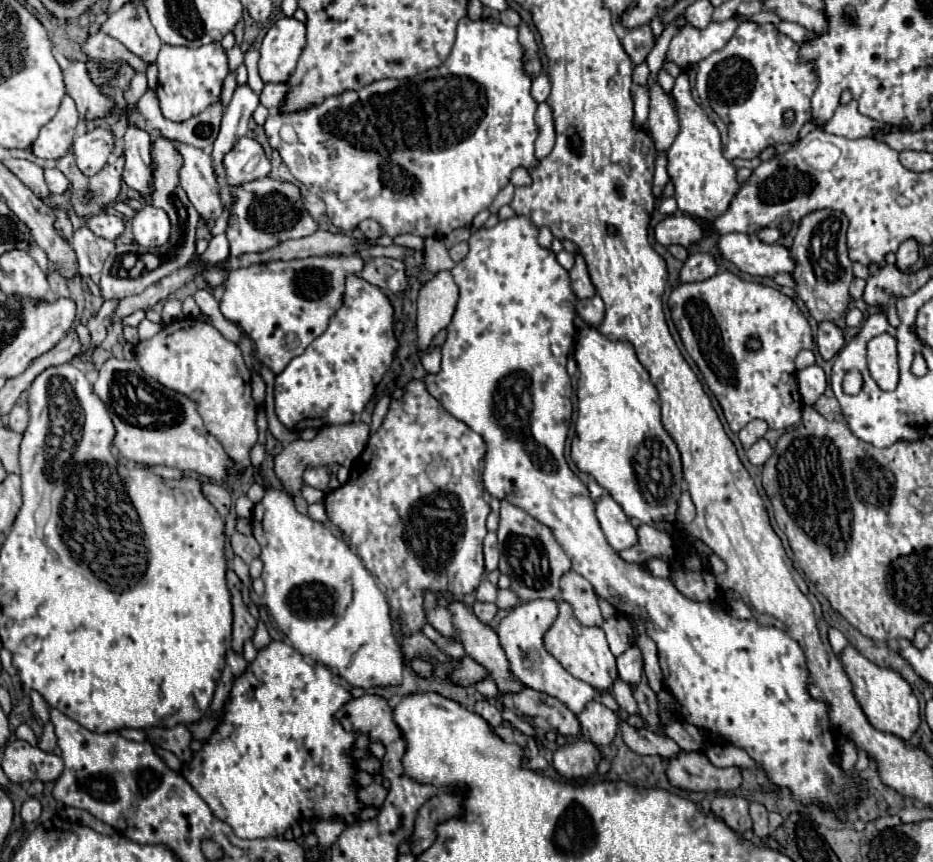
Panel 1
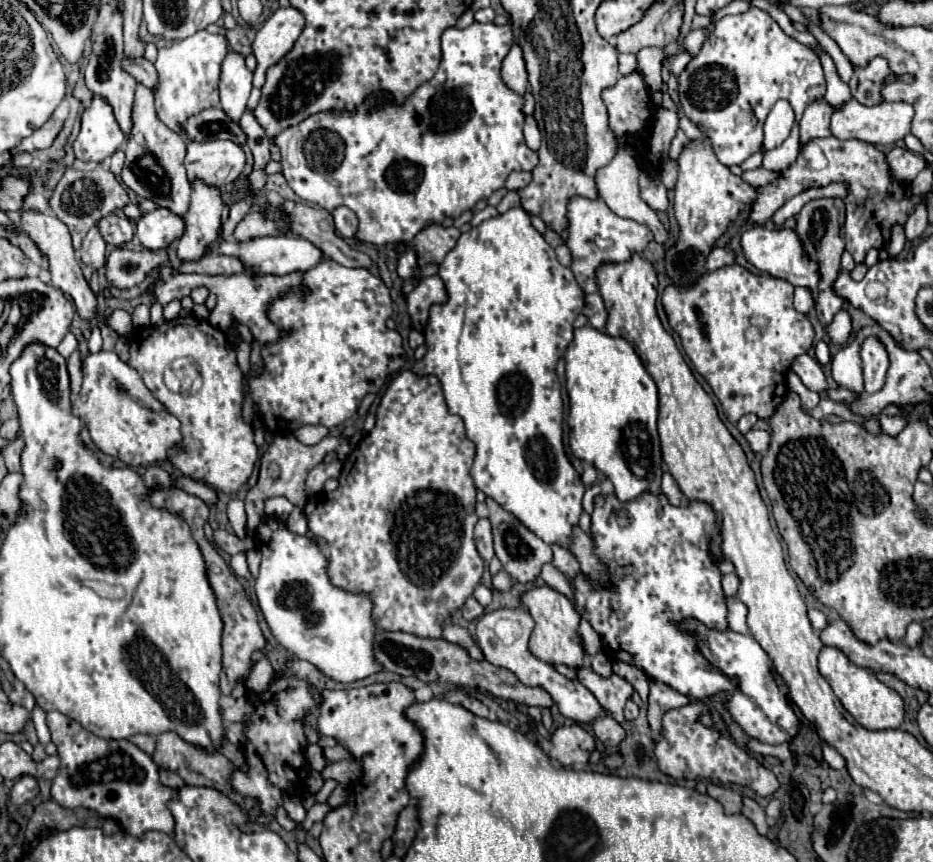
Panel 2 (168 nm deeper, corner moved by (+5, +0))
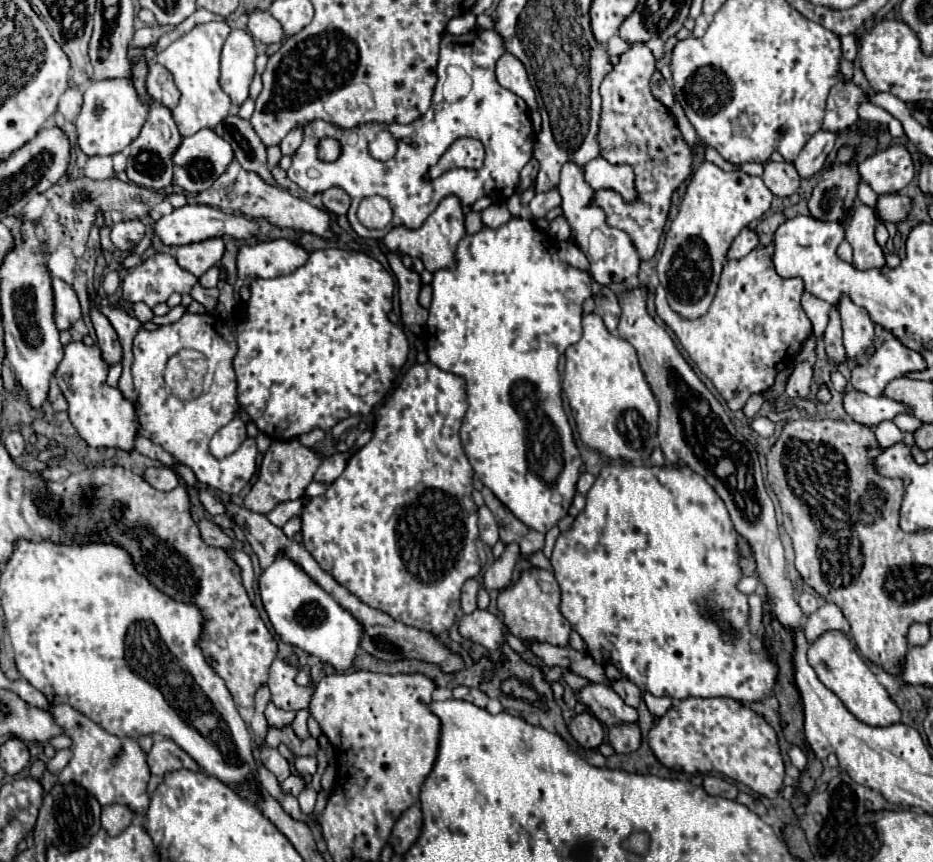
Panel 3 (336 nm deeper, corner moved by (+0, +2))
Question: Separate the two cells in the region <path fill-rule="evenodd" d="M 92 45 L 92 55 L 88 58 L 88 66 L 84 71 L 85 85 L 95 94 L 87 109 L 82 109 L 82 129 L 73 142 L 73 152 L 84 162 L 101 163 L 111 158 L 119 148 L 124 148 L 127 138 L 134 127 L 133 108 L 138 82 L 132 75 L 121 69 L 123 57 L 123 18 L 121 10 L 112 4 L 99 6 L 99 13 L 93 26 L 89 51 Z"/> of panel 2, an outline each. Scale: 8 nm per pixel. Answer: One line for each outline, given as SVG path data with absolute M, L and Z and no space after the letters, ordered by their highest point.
M112 4L99 6L99 13L93 26L89 51L92 45L92 55L88 58L88 66L84 71L85 85L95 94L101 96L112 107L114 117L120 130L126 138L132 133L134 127L133 108L138 82L132 75L121 69L121 57L123 57L123 18L121 10Z
M94 96L92 103L87 109L82 109L82 129L78 130L78 136L73 142L73 152L79 159L84 162L101 163L107 158L111 158L113 153L119 148L124 148L127 138L124 132L120 130L116 121L112 107L101 96Z

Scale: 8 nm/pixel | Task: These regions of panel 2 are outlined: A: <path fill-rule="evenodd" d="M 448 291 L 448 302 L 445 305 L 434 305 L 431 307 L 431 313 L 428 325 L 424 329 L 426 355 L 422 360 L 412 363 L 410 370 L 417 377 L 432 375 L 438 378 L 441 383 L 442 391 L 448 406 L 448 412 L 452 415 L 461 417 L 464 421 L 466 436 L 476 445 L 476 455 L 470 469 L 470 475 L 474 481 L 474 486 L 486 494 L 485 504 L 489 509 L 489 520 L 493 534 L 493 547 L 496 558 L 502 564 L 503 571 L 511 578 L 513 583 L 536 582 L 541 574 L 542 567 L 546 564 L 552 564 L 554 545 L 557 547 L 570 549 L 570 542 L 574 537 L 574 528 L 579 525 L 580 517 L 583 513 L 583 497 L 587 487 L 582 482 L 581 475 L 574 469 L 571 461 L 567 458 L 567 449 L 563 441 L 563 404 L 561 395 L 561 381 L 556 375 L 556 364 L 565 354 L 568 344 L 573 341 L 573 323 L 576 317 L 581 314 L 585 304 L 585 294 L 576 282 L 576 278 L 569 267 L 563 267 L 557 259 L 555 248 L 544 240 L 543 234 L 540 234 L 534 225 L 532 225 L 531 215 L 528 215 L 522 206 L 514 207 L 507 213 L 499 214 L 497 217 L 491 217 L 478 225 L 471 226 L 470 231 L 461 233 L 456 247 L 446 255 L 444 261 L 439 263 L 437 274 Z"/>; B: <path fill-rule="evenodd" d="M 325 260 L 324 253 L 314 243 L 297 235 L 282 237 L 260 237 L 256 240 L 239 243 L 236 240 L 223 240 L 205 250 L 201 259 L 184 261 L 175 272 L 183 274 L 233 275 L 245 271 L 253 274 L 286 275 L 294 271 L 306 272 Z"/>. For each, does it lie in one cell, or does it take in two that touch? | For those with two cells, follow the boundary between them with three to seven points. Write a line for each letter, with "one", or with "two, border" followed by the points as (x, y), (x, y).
A: two, border (487, 498), (489, 496), (493, 498), (547, 544), (552, 546)
B: two, border (205, 254), (220, 253), (236, 256), (248, 270)

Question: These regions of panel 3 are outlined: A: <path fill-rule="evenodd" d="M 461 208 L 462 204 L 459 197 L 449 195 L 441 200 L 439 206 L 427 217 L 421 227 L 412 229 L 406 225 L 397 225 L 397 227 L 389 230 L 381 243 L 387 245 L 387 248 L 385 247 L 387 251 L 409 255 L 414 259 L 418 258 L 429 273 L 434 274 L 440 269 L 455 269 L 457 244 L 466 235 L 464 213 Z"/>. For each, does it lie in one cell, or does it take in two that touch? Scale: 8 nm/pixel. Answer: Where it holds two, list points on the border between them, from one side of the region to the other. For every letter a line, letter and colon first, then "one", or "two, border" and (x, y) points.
A: one

